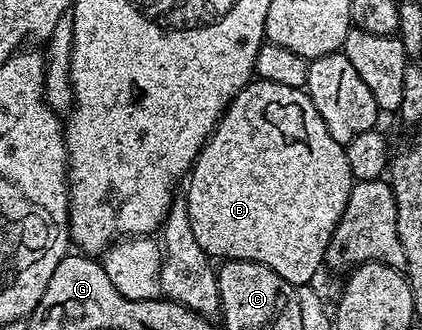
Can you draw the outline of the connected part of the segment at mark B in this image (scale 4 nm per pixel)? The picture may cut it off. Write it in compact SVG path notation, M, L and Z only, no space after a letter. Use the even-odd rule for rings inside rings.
M254 79L229 103L229 109L223 113L217 128L209 135L209 141L201 147L197 161L194 162L188 173L189 190L183 199L191 218L191 234L195 234L195 242L199 242L199 246L203 246L207 255L211 258L221 256L222 261L259 262L263 266L275 270L275 274L279 274L279 278L283 278L291 285L298 286L313 284L316 281L317 271L322 271L325 251L331 242L331 234L335 230L335 226L339 226L339 218L343 218L343 210L347 210L347 198L351 194L354 183L351 166L347 166L345 145L335 142L335 138L331 138L331 130L327 130L323 118L319 118L319 110L315 110L308 91L291 86L279 86L279 82Z

